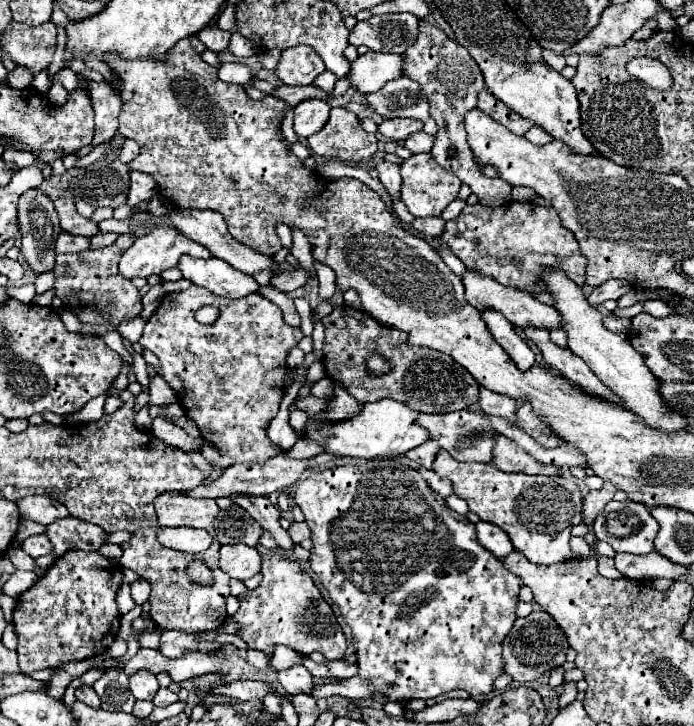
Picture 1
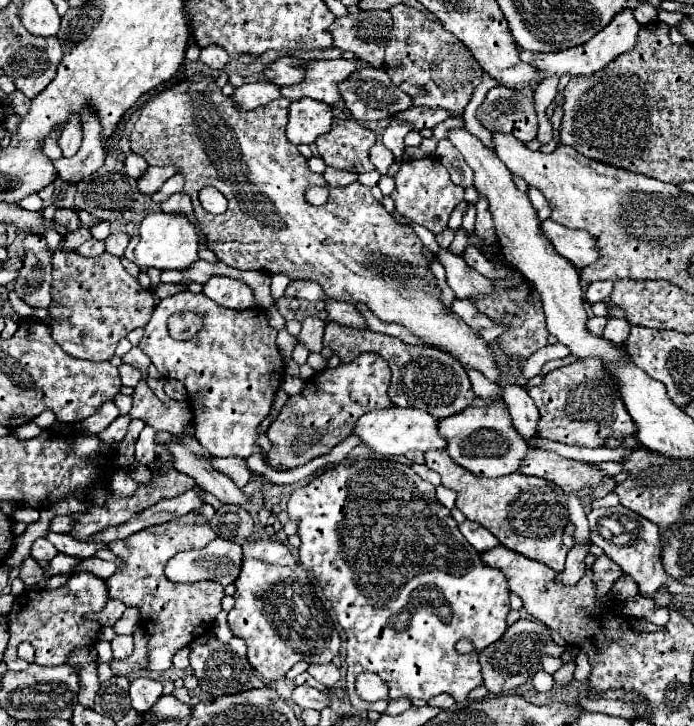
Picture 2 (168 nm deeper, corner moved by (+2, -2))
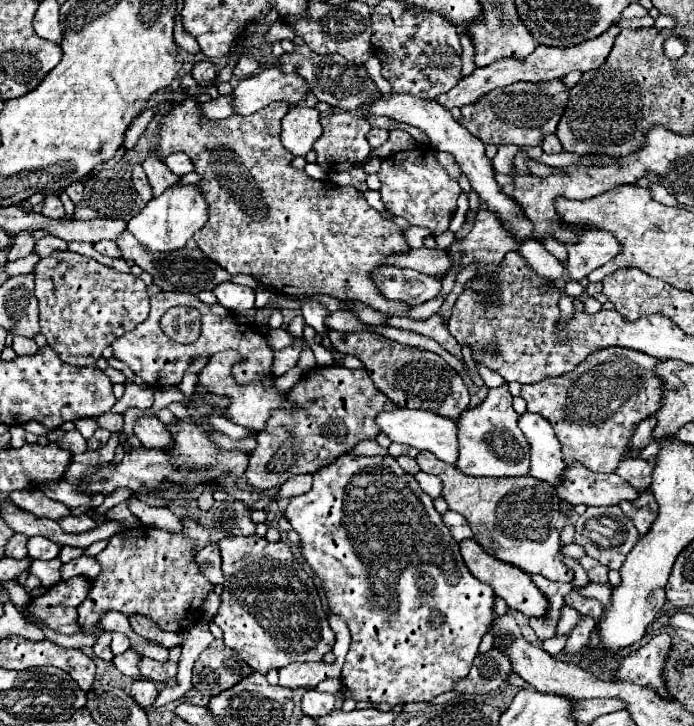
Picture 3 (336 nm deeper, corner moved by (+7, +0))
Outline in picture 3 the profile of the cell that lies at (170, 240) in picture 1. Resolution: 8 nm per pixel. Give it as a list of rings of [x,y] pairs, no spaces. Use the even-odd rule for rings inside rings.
[[[174,185],[174,189],[164,191],[160,197],[152,199],[142,211],[138,211],[128,221],[128,231],[152,253],[176,251],[186,245],[186,241],[206,223],[208,205],[196,185]]]

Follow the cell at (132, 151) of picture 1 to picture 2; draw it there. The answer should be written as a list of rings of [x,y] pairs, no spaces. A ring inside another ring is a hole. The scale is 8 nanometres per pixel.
[[[129,153],[129,155],[127,155],[127,159],[125,159],[127,175],[129,175],[129,177],[133,177],[133,179],[139,179],[139,175],[147,171],[147,167],[149,167],[149,165],[145,163],[145,159],[143,159],[141,155],[137,155],[137,153]]]

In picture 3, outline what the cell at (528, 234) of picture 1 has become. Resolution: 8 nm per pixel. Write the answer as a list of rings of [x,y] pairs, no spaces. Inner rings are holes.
[[[576,227],[576,243],[568,243],[568,261],[566,269],[574,281],[588,277],[594,269],[602,267],[606,261],[620,251],[620,243],[610,237],[610,233],[592,229],[592,227]]]

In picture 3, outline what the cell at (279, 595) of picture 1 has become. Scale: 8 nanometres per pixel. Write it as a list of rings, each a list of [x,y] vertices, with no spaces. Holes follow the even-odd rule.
[[[248,535],[248,537],[226,537],[218,543],[222,553],[222,571],[224,571],[224,591],[222,605],[214,617],[214,623],[224,631],[224,643],[238,651],[240,657],[260,675],[266,675],[270,669],[282,669],[290,663],[320,661],[334,645],[334,631],[328,625],[328,617],[322,609],[318,589],[312,577],[304,571],[302,563],[290,551],[286,541],[272,543],[266,537]]]

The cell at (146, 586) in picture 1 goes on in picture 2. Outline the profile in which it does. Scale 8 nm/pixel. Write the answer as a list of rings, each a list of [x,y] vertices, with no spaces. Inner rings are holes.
[[[127,607],[123,617],[113,625],[113,631],[117,635],[133,635],[137,627],[139,627],[139,611],[135,607]]]

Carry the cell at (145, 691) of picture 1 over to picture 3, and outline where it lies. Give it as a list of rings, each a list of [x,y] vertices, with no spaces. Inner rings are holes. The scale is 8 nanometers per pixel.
[[[136,679],[134,685],[132,685],[132,691],[130,691],[130,697],[140,705],[140,707],[150,707],[152,701],[156,699],[158,695],[158,689],[154,685],[154,681],[150,679]]]

